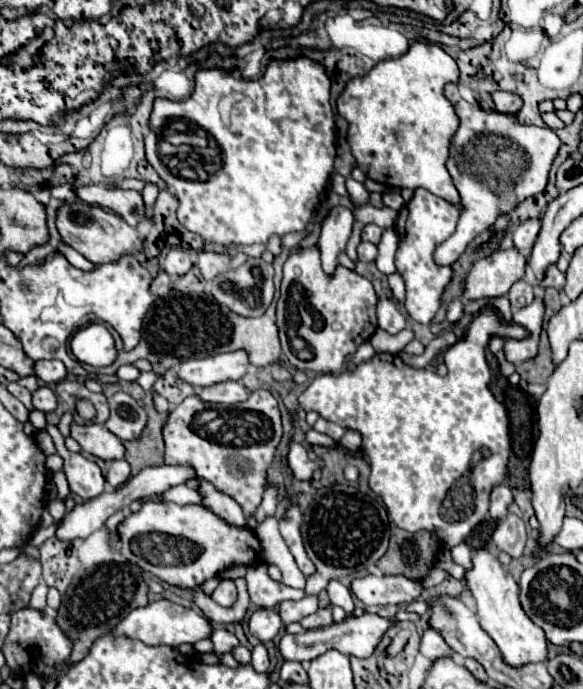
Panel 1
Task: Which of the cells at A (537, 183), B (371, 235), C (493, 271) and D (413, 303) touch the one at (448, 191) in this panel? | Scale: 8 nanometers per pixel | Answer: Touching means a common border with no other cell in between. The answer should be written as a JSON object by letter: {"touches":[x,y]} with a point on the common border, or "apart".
{"A":{"touches":[453,133]},"B":"apart","C":"apart","D":{"touches":[436,195]}}

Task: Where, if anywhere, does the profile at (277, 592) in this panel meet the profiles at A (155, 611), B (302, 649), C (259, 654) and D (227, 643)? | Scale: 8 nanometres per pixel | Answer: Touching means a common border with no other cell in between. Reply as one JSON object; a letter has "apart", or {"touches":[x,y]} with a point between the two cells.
{"A":"apart","B":"apart","C":"apart","D":"apart"}

